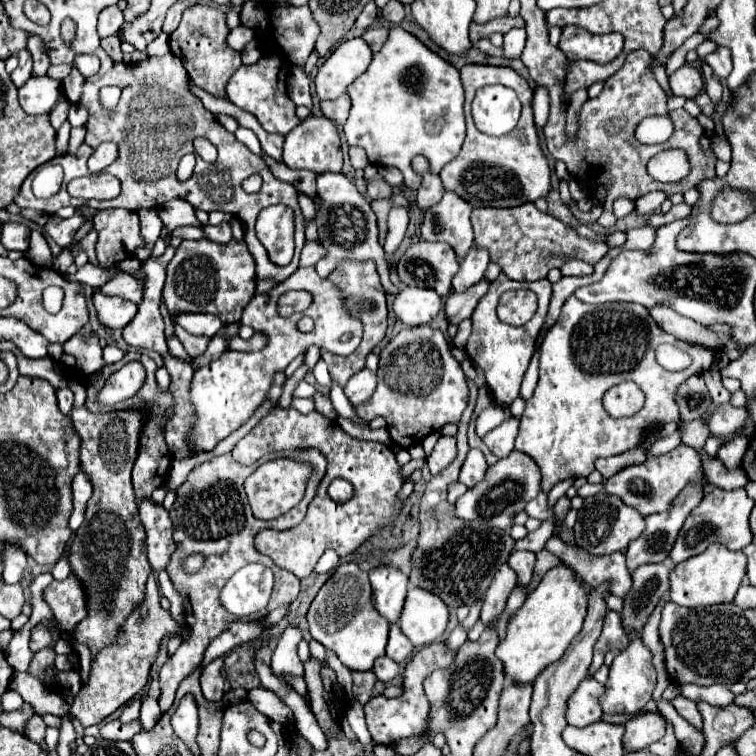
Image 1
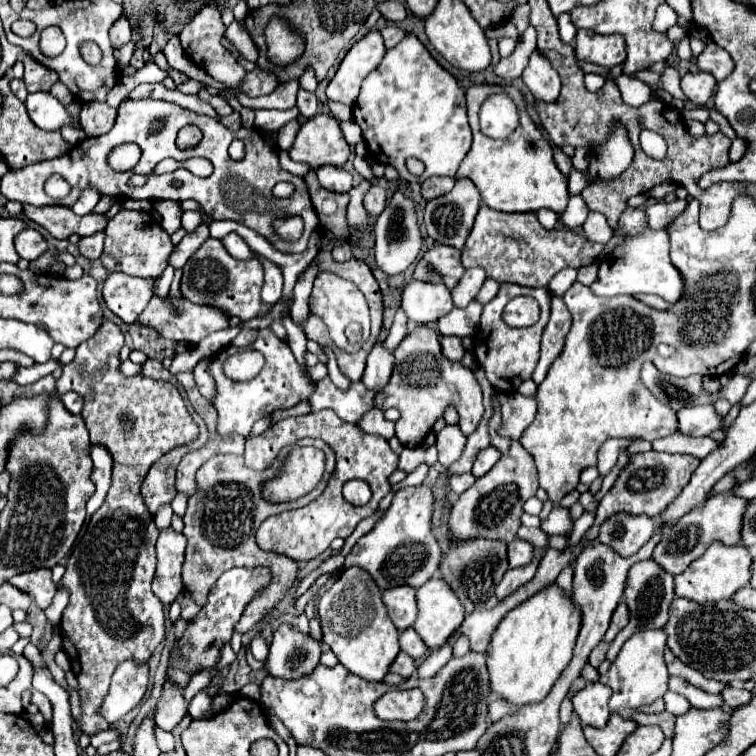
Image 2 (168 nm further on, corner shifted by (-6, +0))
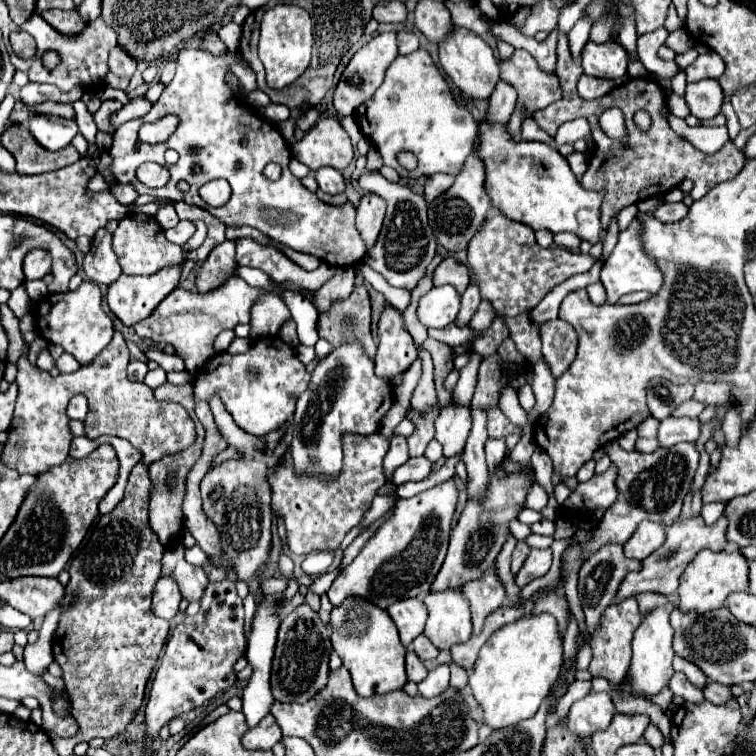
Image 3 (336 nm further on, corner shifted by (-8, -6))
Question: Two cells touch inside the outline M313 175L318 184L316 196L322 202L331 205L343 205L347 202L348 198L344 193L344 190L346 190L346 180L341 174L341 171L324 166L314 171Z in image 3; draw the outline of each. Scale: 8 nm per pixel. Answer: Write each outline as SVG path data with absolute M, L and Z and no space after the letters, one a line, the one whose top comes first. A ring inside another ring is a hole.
M324 166L314 171L313 175L318 184L318 189L321 189L322 192L334 195L346 190L346 180L341 171L335 168Z
M318 189L316 191L316 196L318 196L319 199L322 200L322 202L326 202L327 204L331 204L331 205L343 205L348 200L344 192L330 195L330 194L327 194L326 192L322 192L321 189Z

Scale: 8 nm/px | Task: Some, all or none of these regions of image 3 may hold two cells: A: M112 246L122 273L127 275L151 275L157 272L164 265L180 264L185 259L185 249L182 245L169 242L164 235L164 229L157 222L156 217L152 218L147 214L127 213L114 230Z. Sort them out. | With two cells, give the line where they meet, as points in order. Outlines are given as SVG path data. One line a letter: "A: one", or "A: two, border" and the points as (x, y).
A: one

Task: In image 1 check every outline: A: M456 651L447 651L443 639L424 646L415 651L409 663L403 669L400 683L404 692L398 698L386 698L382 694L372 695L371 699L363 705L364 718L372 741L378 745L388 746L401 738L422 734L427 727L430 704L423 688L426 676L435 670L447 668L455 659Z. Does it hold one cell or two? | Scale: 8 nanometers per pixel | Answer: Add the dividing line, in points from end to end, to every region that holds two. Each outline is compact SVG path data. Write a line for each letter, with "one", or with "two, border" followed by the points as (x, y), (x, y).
A: one

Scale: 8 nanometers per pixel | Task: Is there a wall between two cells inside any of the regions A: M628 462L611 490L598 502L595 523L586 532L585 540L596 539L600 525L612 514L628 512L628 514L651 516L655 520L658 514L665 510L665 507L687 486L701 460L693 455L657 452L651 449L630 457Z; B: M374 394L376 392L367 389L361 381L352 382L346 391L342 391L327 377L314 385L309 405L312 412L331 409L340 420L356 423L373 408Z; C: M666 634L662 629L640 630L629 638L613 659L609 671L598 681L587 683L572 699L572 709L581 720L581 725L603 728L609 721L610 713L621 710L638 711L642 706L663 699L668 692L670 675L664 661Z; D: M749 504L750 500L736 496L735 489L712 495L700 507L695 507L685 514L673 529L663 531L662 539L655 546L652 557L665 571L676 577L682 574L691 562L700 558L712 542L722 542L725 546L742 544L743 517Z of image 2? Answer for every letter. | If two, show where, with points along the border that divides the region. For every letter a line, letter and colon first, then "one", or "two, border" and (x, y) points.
A: one
B: one
C: two, border (598, 681), (604, 683), (611, 691), (607, 702), (610, 712)
D: one

